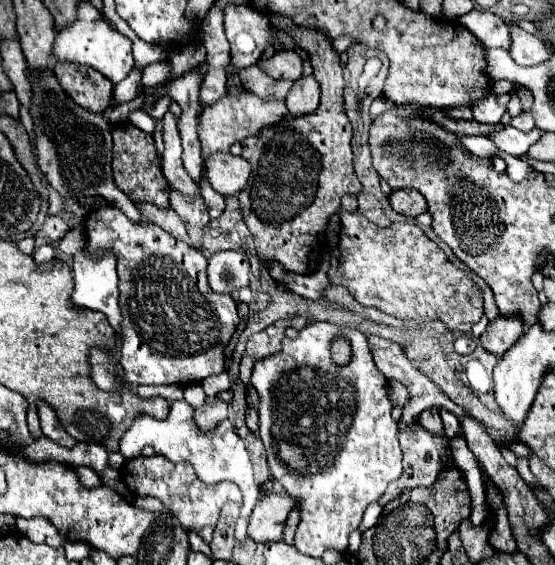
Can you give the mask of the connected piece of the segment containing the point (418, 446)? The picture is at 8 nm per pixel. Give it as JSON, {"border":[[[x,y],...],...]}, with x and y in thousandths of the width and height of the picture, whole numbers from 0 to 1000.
{"border":[[[742,750],[739,758],[721,761],[717,779],[721,779],[721,793],[728,804],[728,811],[724,811],[728,835],[717,850],[699,857],[695,871],[681,885],[685,896],[695,896],[724,867],[782,857],[782,850],[789,846],[789,835],[796,832],[793,800],[782,786],[778,768],[764,754]]]}

